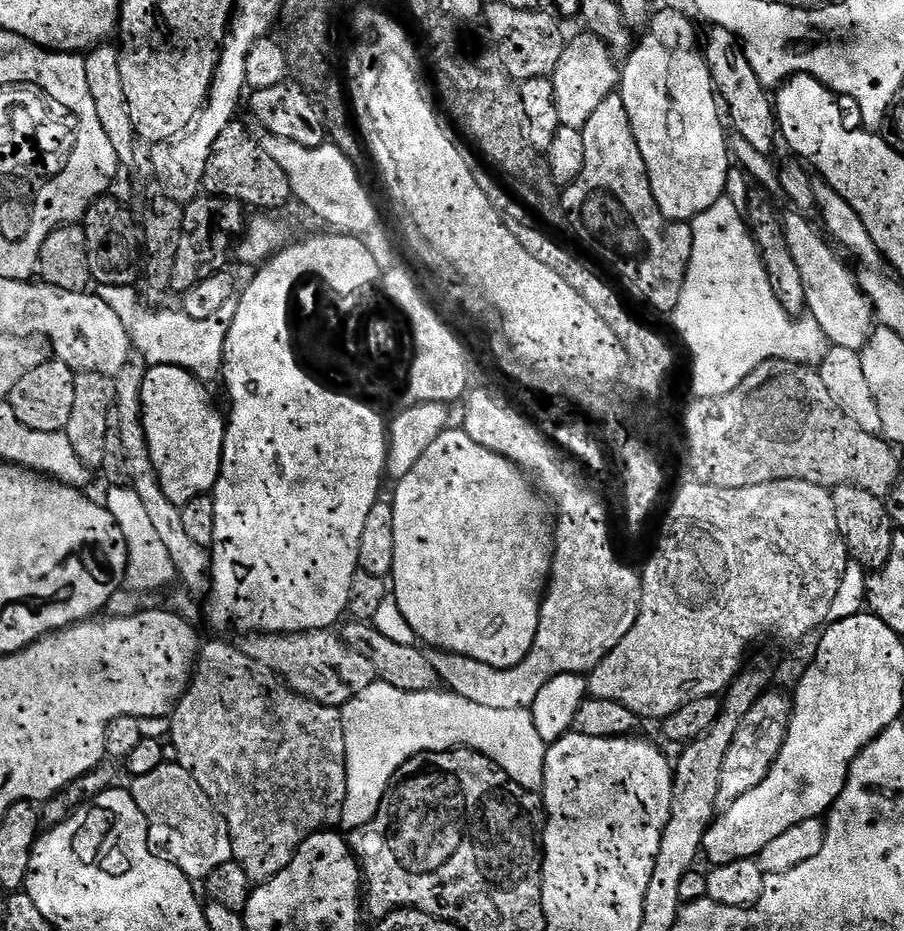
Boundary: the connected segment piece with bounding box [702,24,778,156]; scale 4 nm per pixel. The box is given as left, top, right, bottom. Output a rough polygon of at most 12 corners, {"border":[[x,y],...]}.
{"border":[[736,35],[702,36],[715,93],[754,150],[772,156],[778,125],[769,89]]}

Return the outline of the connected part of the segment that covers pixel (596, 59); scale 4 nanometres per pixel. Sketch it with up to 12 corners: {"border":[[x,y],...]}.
{"border":[[587,30],[550,77],[558,118],[583,129],[620,86],[621,65]]}

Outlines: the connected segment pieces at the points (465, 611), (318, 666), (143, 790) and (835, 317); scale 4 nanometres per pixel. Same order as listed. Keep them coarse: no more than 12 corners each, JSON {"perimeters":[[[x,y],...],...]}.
{"perimeters":[[[450,426],[390,496],[417,641],[495,668],[556,553],[533,477]],[[335,631],[245,636],[292,691],[343,709],[377,683]],[[194,774],[135,777],[148,844],[193,882],[232,859],[232,835]],[[798,211],[783,213],[807,315],[829,345],[859,352],[872,303]]]}

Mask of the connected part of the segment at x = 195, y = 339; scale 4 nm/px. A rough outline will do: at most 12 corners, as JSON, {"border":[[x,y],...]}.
{"border":[[137,289],[98,295],[127,324],[145,365],[221,375],[238,299],[210,318],[145,306]]}

